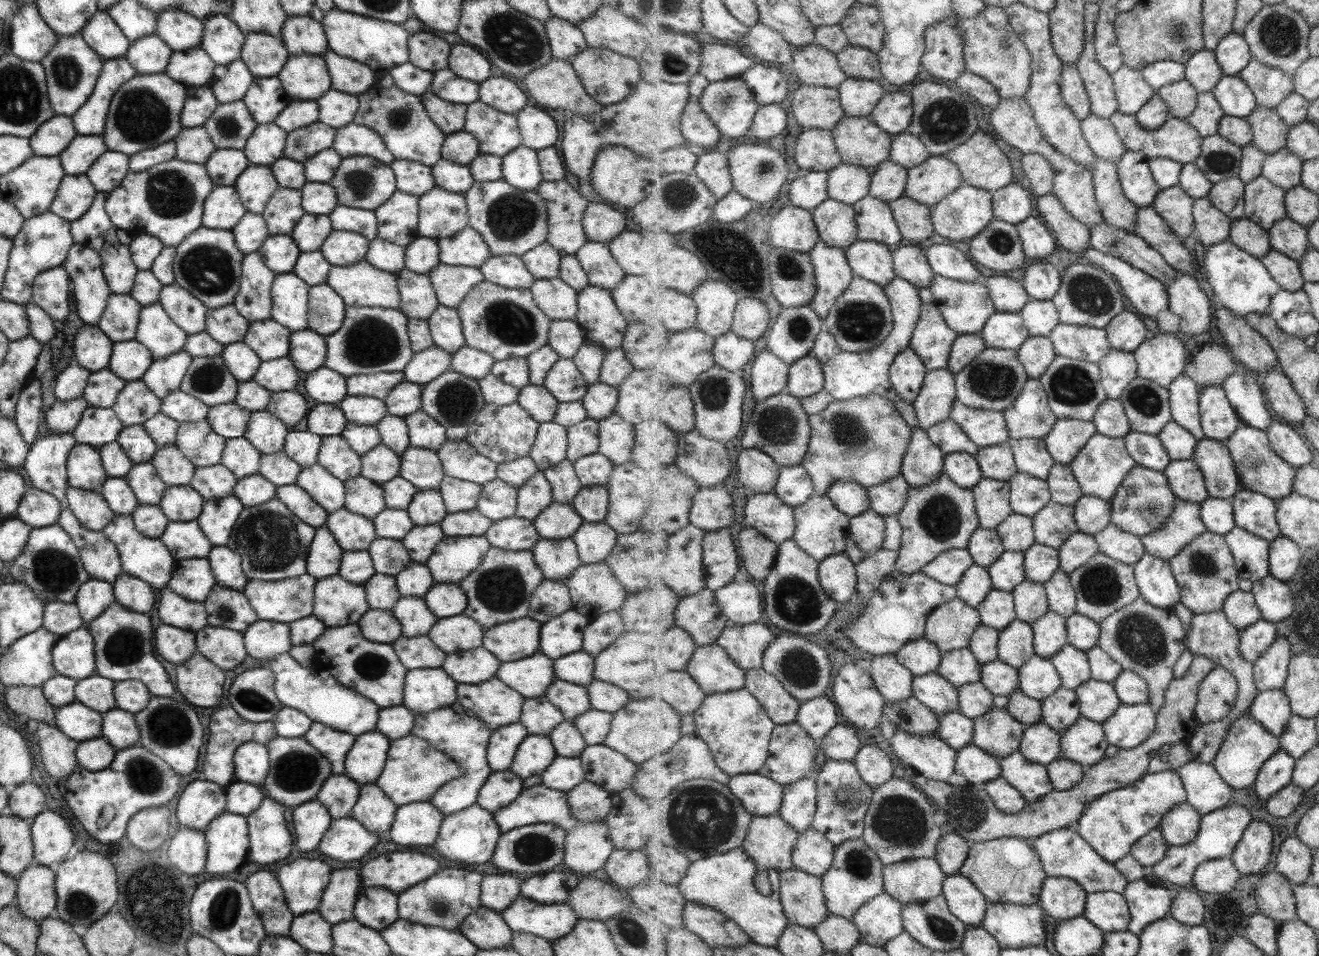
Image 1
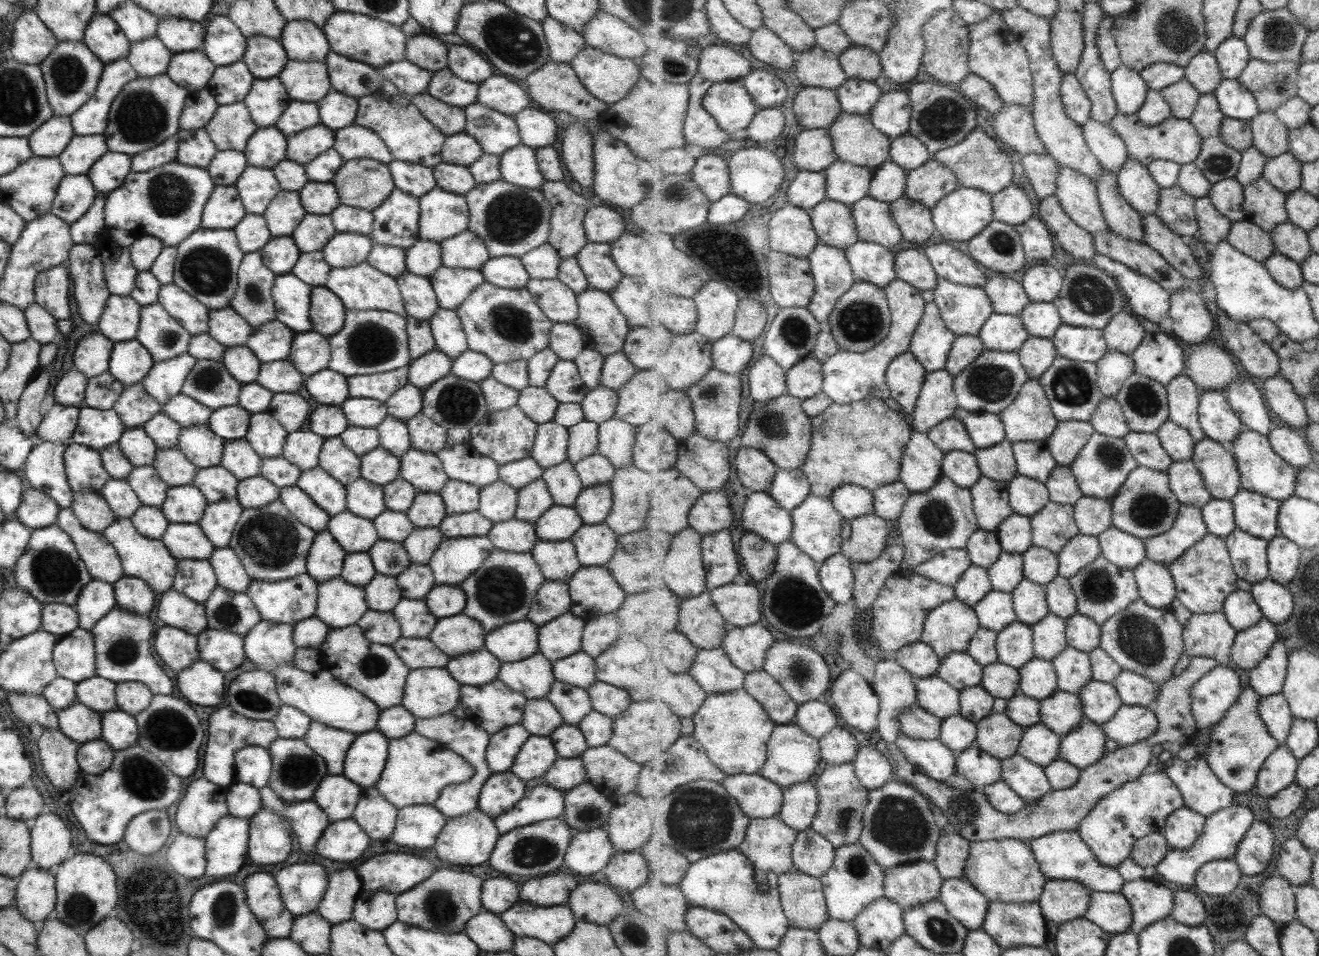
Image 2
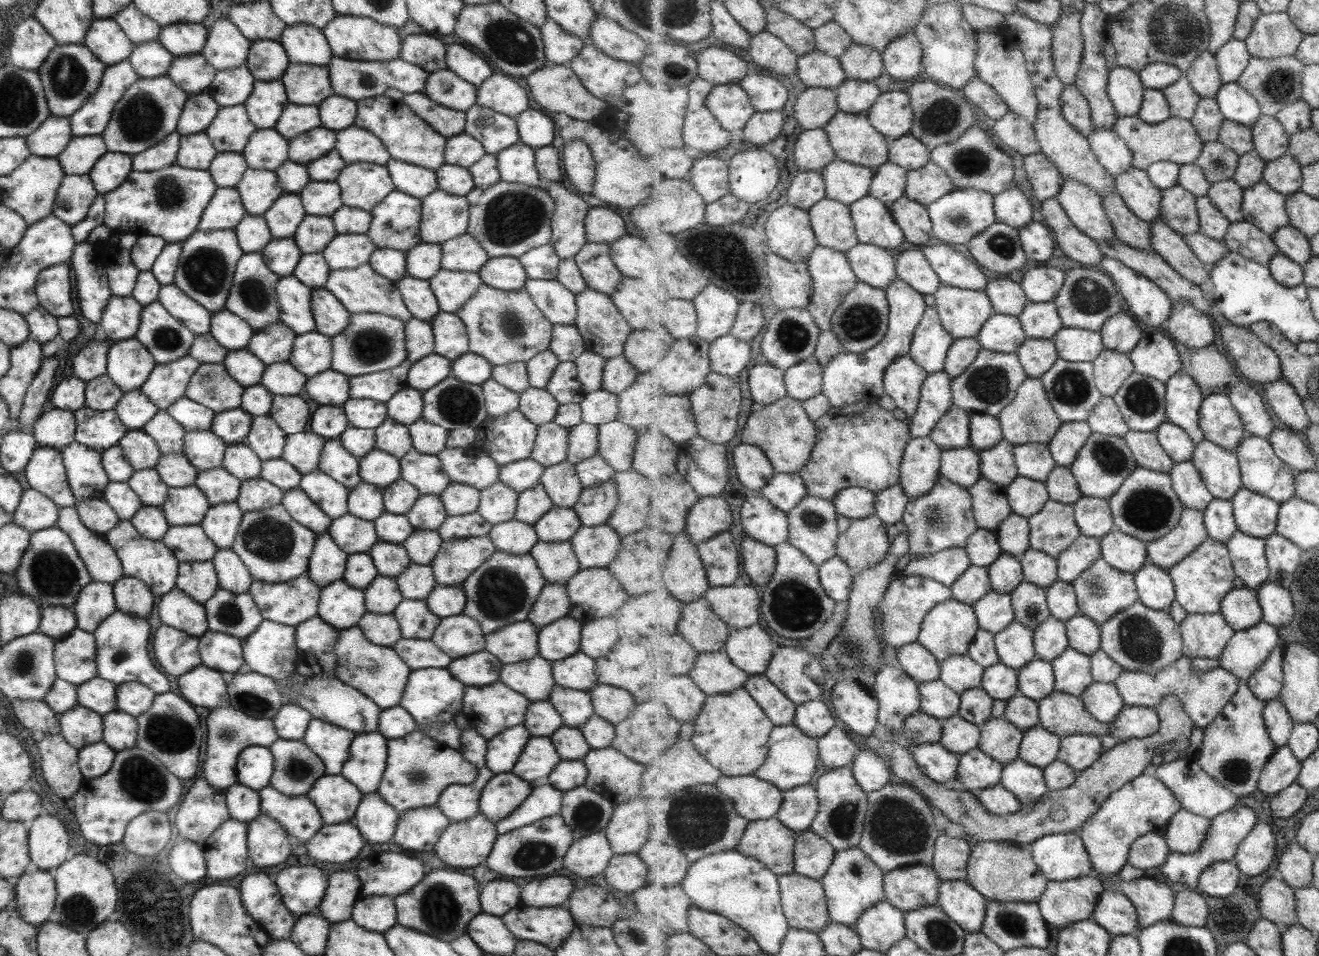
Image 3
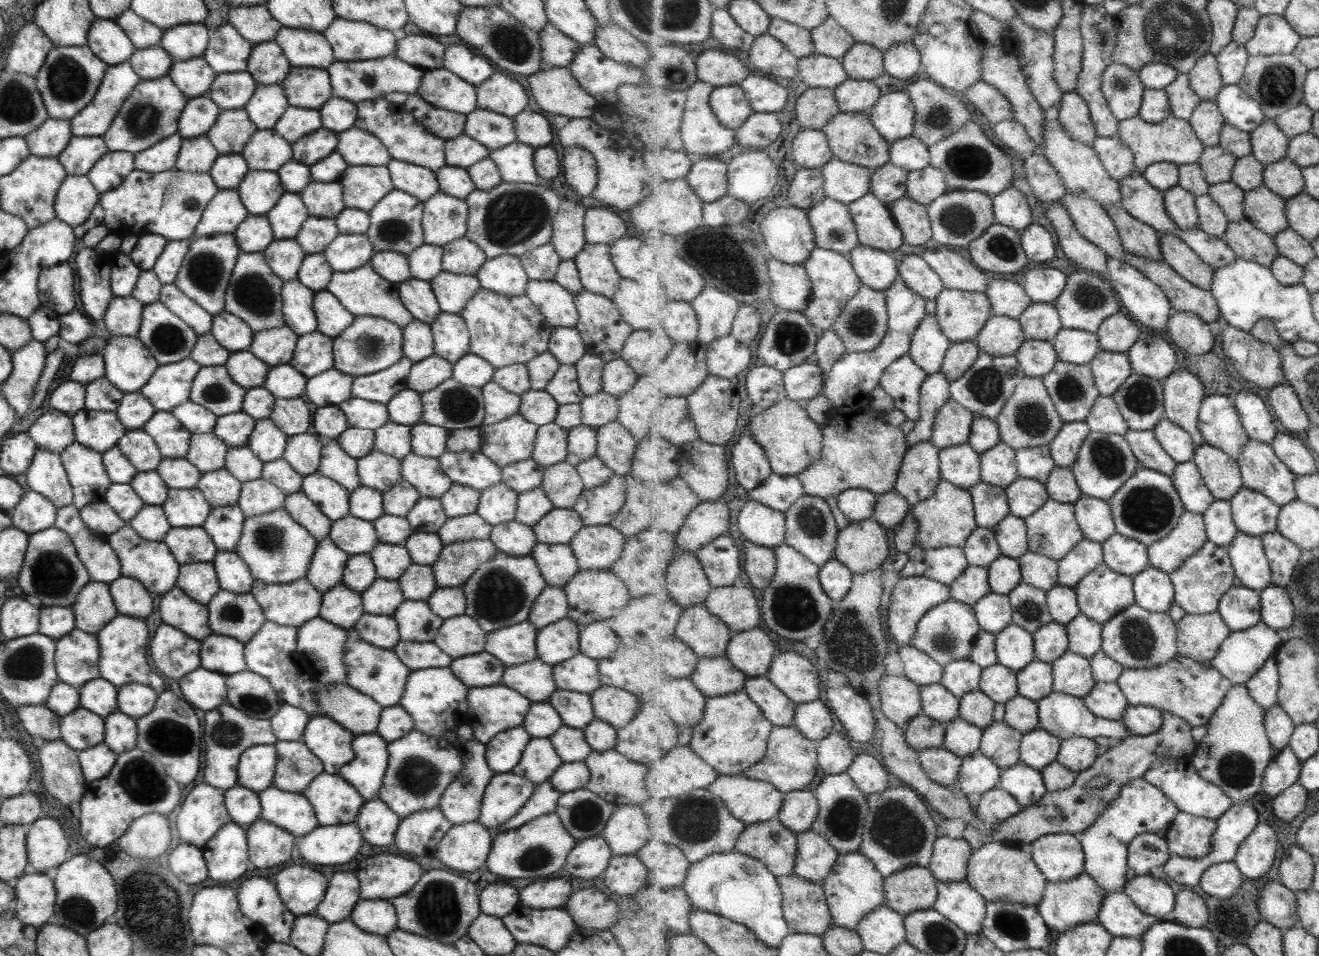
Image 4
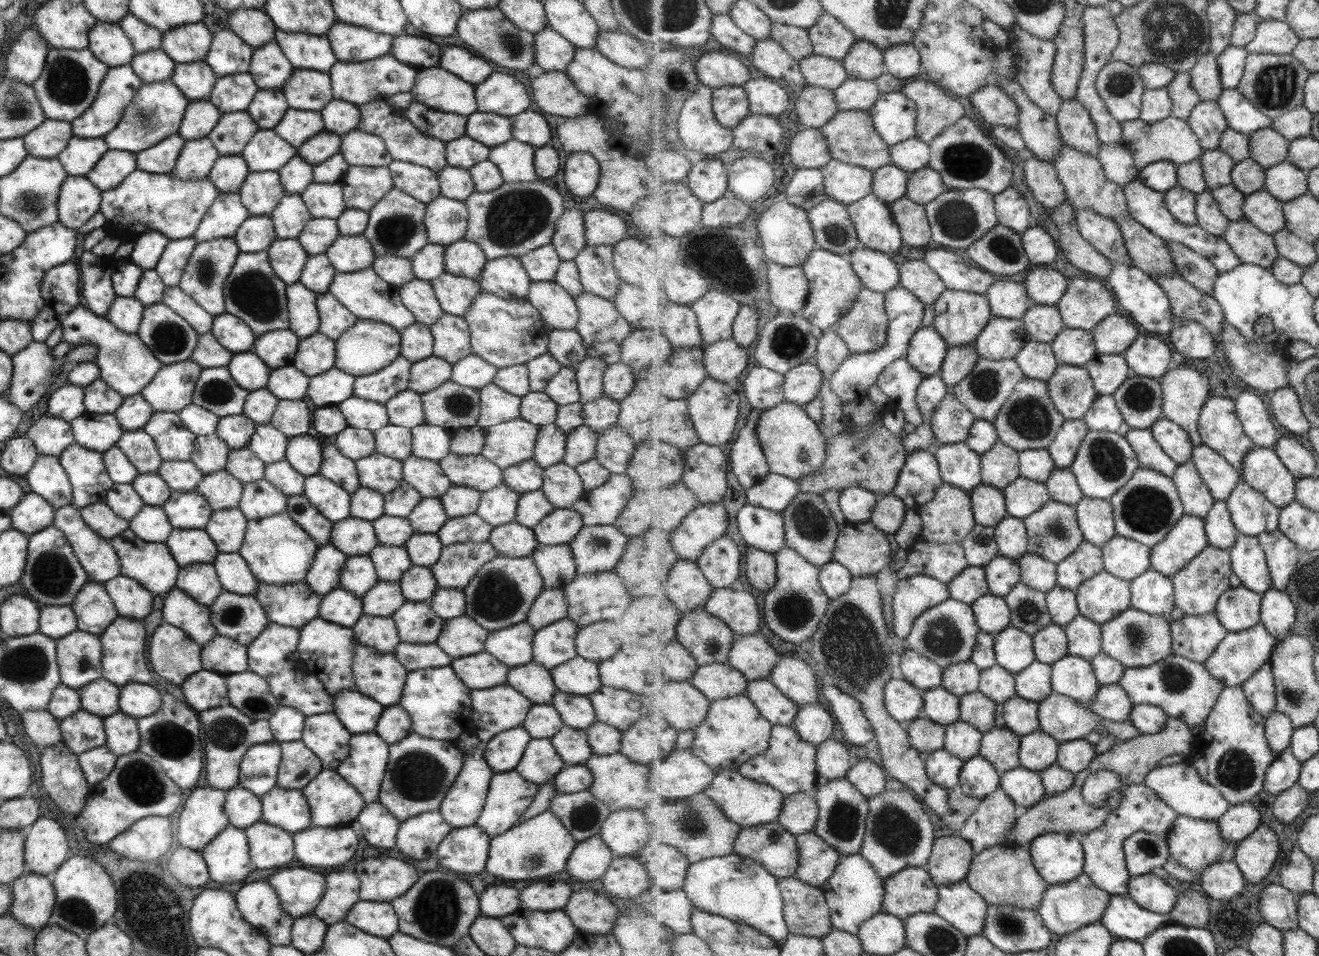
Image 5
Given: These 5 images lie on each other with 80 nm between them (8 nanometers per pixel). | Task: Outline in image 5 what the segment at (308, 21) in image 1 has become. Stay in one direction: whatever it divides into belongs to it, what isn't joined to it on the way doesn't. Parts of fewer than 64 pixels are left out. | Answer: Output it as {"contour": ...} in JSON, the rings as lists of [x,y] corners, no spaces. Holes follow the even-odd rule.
{"contour":[[[275,29],[274,41],[293,69],[328,73],[336,58],[325,36]]]}

